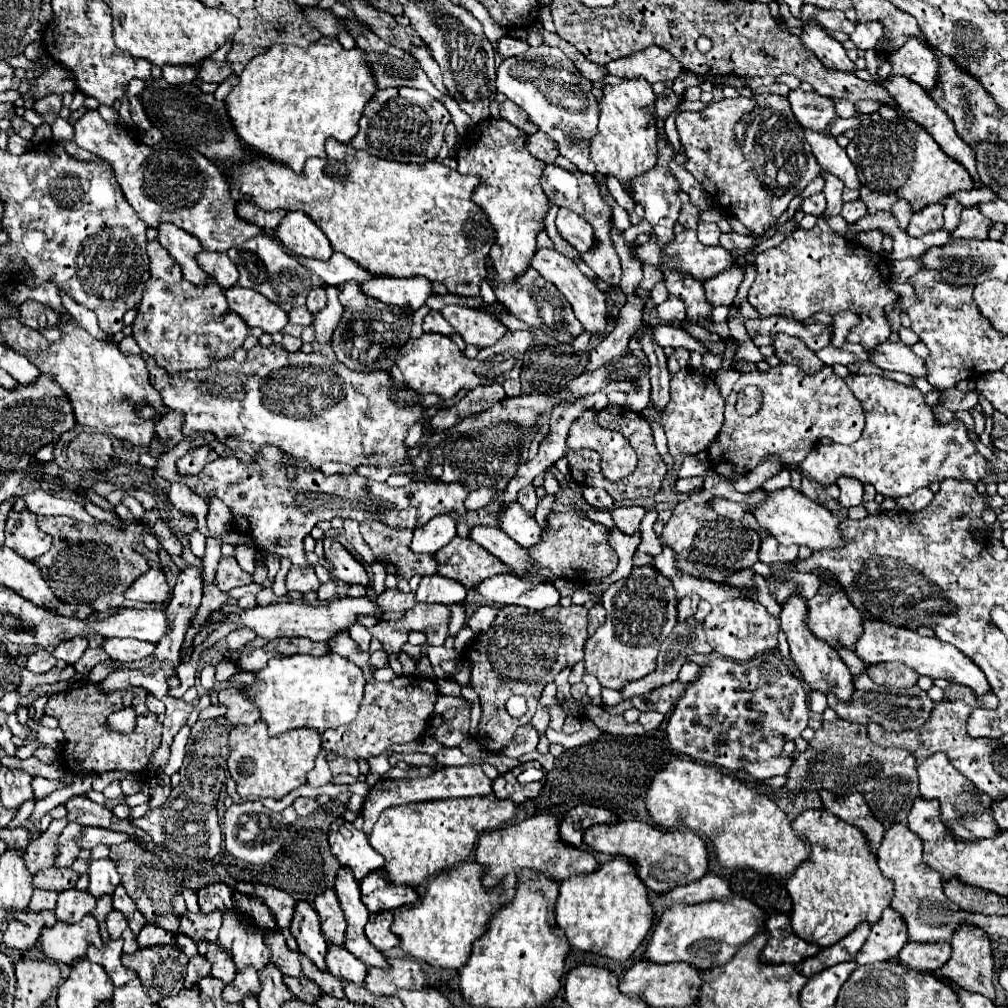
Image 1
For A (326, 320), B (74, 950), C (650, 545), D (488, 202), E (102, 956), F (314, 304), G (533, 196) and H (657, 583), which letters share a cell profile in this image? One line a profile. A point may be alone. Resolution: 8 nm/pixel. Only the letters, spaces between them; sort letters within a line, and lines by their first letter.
A
B
C
D G
E
F
H

